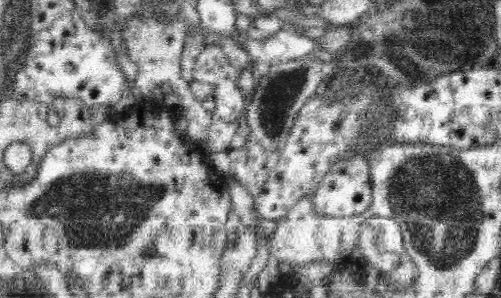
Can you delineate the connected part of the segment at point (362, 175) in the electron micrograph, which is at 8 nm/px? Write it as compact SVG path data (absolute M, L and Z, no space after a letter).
M357 154L351 159L338 161L321 180L314 194L314 209L324 217L360 216L369 210L372 201L372 183L369 173L368 158Z

